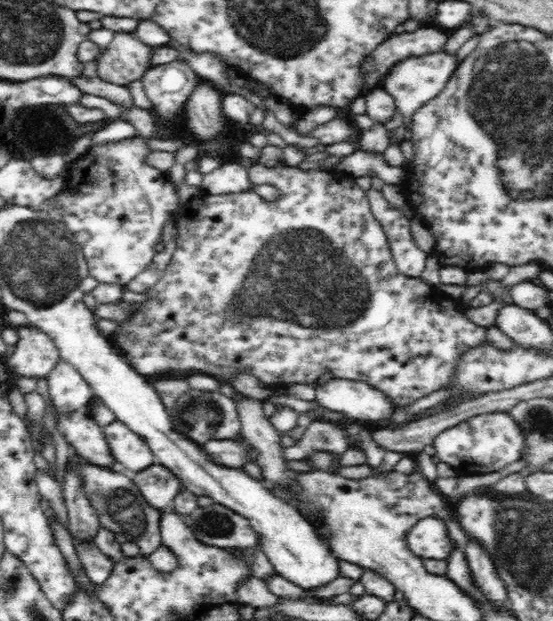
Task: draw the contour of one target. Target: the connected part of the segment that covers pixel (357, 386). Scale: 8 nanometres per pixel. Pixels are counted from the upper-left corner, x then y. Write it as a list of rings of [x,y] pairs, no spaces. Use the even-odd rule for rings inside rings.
[[[332,378],[314,391],[319,405],[359,423],[389,420],[396,408],[383,391],[361,381]]]

